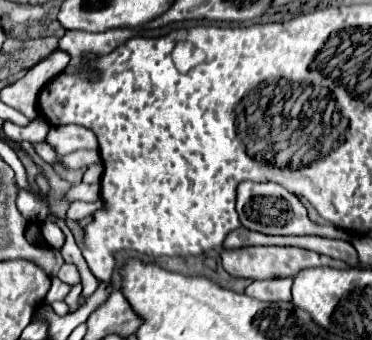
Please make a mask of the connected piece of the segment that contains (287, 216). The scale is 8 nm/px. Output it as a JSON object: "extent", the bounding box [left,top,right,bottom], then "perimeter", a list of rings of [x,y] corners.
{"extent":[236,182,346,236],"perimeter":[[[242,182],[238,186],[238,200],[236,200],[236,212],[240,214],[240,222],[244,228],[264,234],[320,234],[320,236],[332,236],[332,232],[346,232],[340,226],[328,224],[328,228],[318,228],[310,222],[304,204],[282,188],[280,184],[256,184],[256,182]]]}

